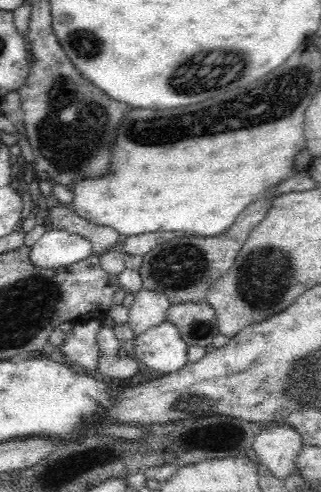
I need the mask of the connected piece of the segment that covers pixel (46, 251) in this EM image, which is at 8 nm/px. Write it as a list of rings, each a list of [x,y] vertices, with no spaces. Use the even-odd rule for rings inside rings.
[[[53,228],[30,247],[29,257],[33,266],[55,270],[85,260],[92,253],[87,239]]]

